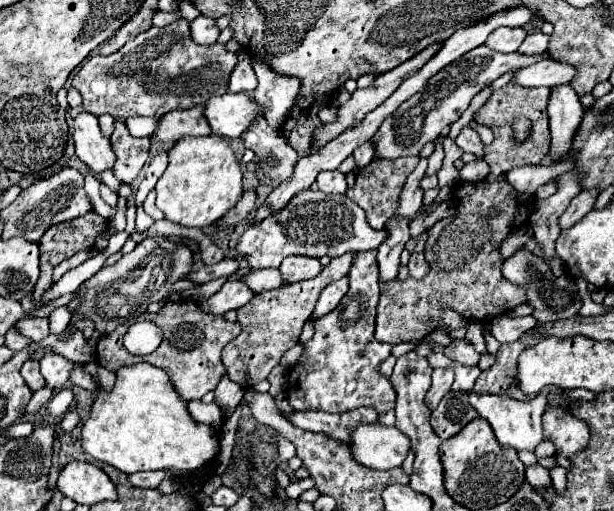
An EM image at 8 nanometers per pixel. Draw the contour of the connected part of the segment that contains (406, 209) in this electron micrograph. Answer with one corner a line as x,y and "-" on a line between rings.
421,158
417,168
409,174
409,178
403,186
403,192
401,192
401,198
399,198
399,208
397,208
395,216
411,220
423,208
423,190
419,188
419,180
425,176
427,166
428,159

